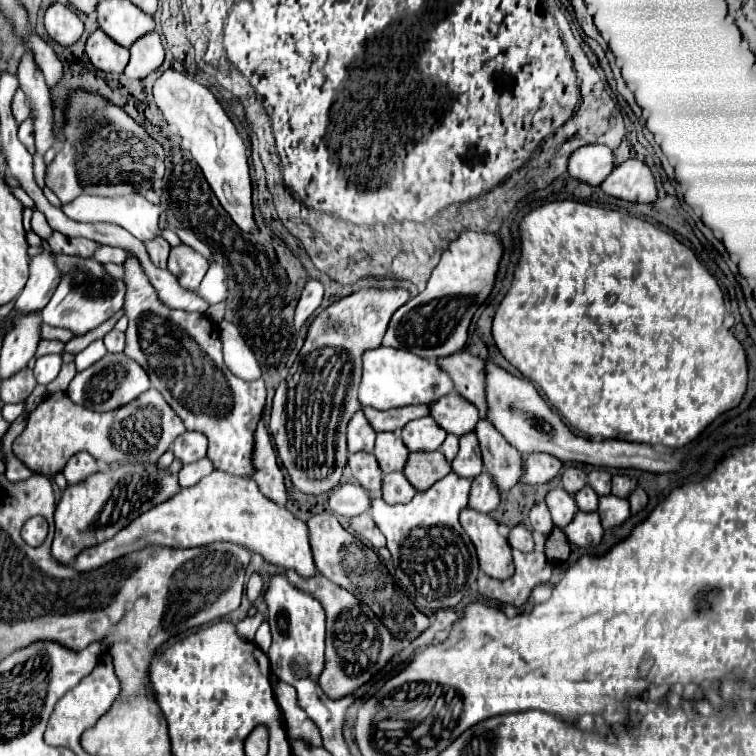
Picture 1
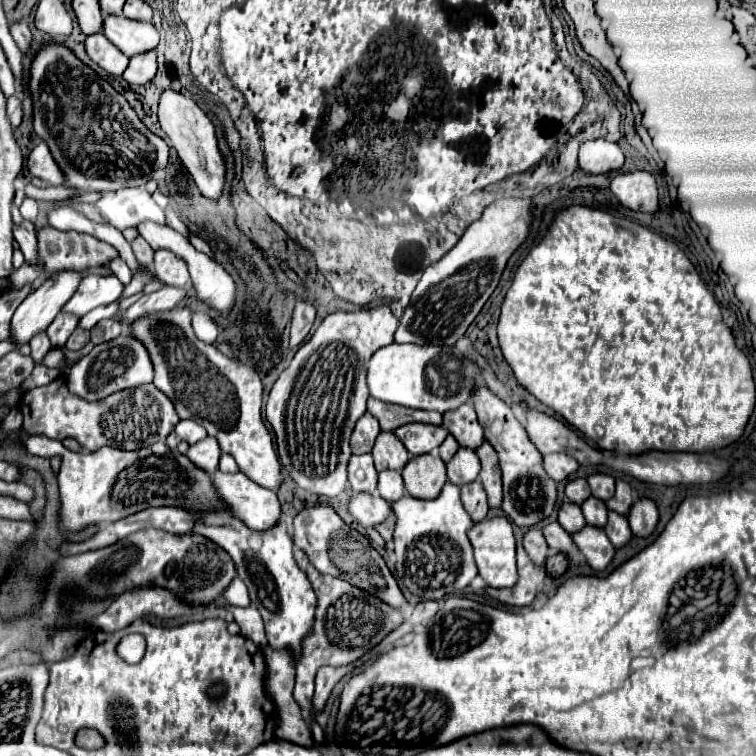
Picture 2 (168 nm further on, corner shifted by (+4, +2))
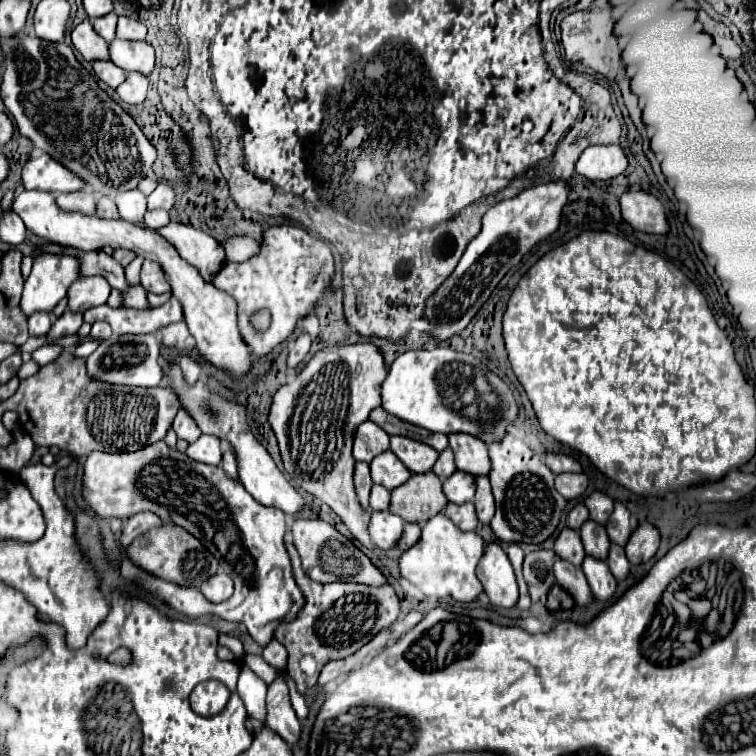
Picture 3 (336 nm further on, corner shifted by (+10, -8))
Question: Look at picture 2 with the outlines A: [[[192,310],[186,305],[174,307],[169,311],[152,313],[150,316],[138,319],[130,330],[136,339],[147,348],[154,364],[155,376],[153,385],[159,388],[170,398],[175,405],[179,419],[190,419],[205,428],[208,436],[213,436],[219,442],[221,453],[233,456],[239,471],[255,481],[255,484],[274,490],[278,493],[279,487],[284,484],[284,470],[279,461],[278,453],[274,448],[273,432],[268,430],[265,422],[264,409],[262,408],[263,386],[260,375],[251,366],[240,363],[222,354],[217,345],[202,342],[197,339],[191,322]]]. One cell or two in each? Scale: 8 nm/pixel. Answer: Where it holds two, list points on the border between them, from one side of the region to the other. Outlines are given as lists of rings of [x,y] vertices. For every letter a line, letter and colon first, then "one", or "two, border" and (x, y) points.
A: one

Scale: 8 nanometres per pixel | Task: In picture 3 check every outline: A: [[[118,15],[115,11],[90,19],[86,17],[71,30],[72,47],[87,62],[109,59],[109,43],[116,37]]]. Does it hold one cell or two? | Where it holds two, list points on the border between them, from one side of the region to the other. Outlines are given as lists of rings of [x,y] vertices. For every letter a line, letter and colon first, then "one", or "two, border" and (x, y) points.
A: two, border (90, 19), (92, 27), (108, 43)

